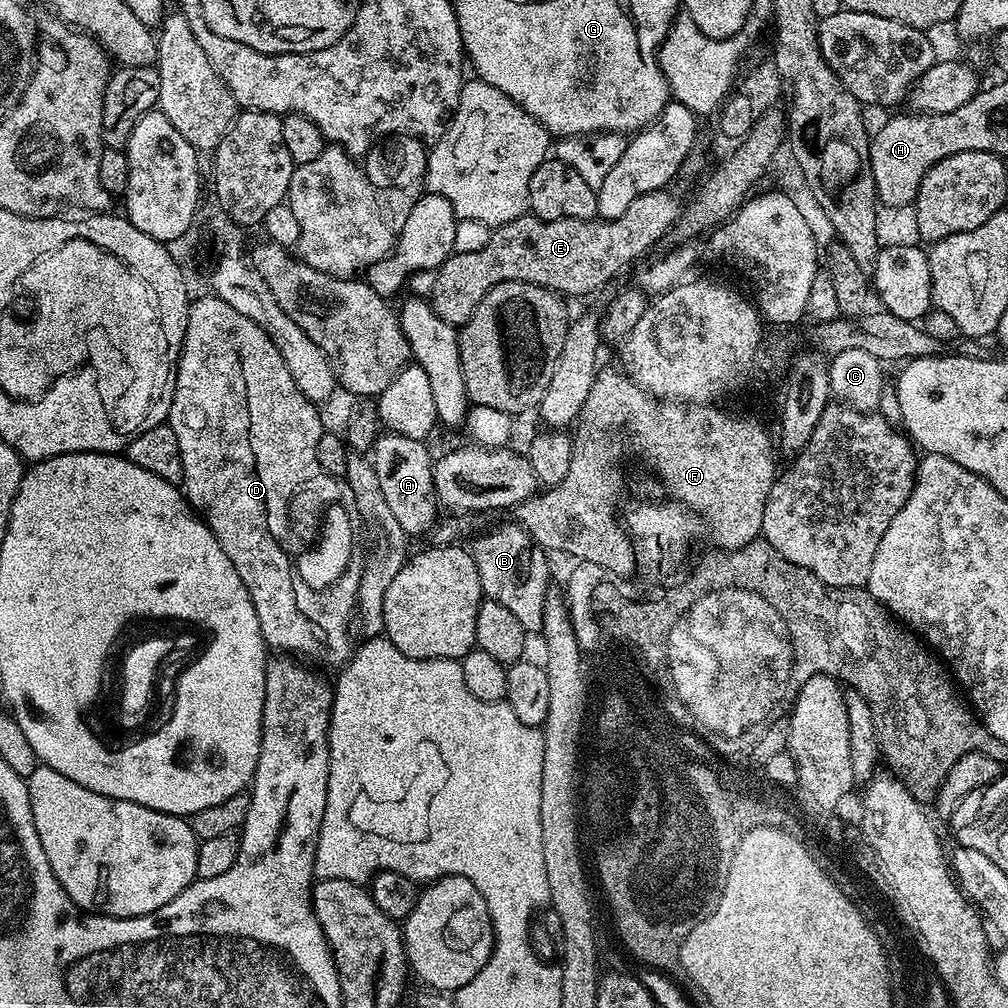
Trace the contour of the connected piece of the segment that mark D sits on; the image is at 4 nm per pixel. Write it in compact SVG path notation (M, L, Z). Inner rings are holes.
M208 294L205 300L193 299L188 306L186 334L178 349L180 361L174 364L174 379L170 384L172 401L170 402L167 424L174 430L174 438L178 438L178 450L182 454L182 470L184 482L182 491L185 500L192 505L193 512L207 524L214 538L222 546L226 558L230 558L230 566L238 570L238 578L242 578L242 586L246 586L246 594L250 594L250 602L254 602L254 614L258 614L258 626L264 635L264 643L269 649L277 648L280 654L310 656L316 661L330 664L334 668L347 663L354 650L354 642L348 634L352 632L355 619L358 584L366 559L362 550L360 536L364 520L358 514L357 502L353 491L343 477L331 476L318 466L318 441L308 440L308 432L292 432L292 420L296 420L296 404L288 400L292 392L288 392L288 375L278 348L271 338L258 324L250 321L243 314L226 302L219 300L214 294Z

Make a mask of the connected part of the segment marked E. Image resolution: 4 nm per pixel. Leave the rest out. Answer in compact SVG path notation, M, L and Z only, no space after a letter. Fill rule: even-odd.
M672 190L647 192L634 202L630 202L626 214L617 220L579 220L578 218L562 218L561 220L540 220L531 214L514 218L508 224L501 224L491 233L488 243L482 250L460 253L455 251L435 269L436 281L430 297L432 308L442 318L451 324L462 326L474 314L478 302L486 298L495 284L507 280L521 280L537 284L543 288L551 288L553 292L568 296L588 296L599 290L603 284L608 284L627 264L632 264L651 244L671 233L682 213L682 203Z

